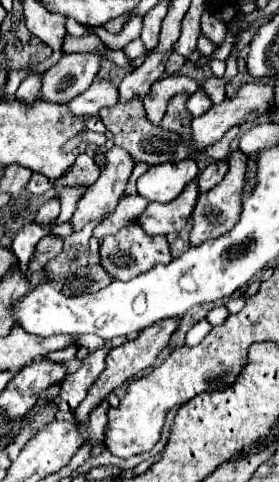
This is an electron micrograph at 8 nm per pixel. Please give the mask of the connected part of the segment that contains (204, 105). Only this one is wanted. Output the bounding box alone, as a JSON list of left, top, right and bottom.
[187,90,213,116]

